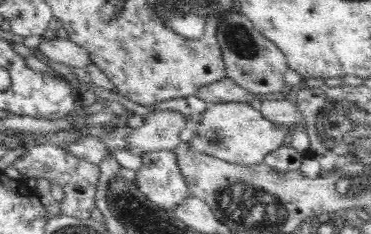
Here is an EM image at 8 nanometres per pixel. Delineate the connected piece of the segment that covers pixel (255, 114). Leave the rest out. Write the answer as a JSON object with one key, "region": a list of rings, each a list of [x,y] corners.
{"region":[[[246,102],[210,104],[193,130],[195,131],[195,135],[197,135],[191,140],[193,148],[231,163],[244,165],[263,163],[267,154],[283,146],[284,138],[287,133],[284,127],[280,127],[274,122],[267,120],[261,114],[261,111],[253,109],[253,107]]]}

